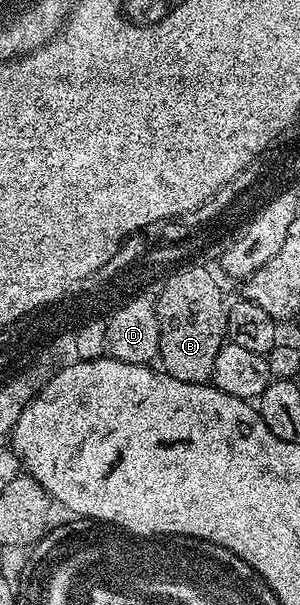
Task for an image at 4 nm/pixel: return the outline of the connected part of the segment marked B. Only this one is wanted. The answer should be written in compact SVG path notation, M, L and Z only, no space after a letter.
M186 266L167 276L156 294L156 320L160 324L157 361L162 373L181 382L210 382L216 352L227 341L227 305L213 272L202 266Z

